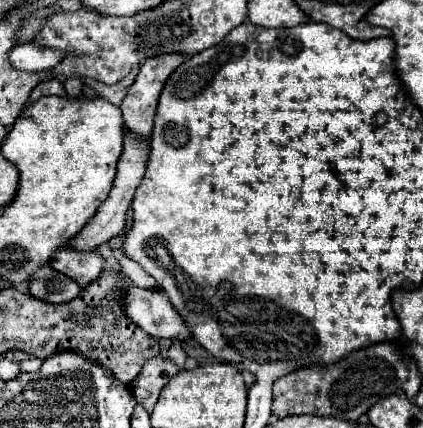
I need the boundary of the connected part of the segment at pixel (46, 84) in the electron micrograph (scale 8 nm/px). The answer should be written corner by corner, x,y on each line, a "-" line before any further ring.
51,78
51,80
43,80
39,86
33,88
33,92
31,92
31,100
35,102
35,100
39,100
41,96
47,96
47,94
57,94
57,96
63,94
63,96
65,96
65,90
63,90
63,88
59,90
57,84
59,84
59,82
57,82
55,78

